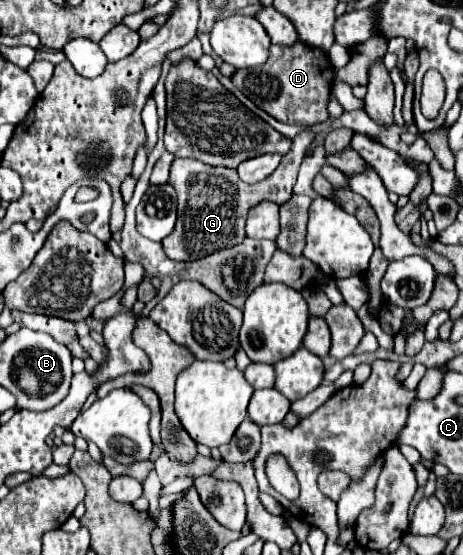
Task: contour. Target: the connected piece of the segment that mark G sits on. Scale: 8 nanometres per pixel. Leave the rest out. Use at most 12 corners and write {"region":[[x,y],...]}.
{"region":[[310,129],[276,171],[244,185],[236,169],[174,159],[174,261],[242,243],[248,209],[292,197]]}

